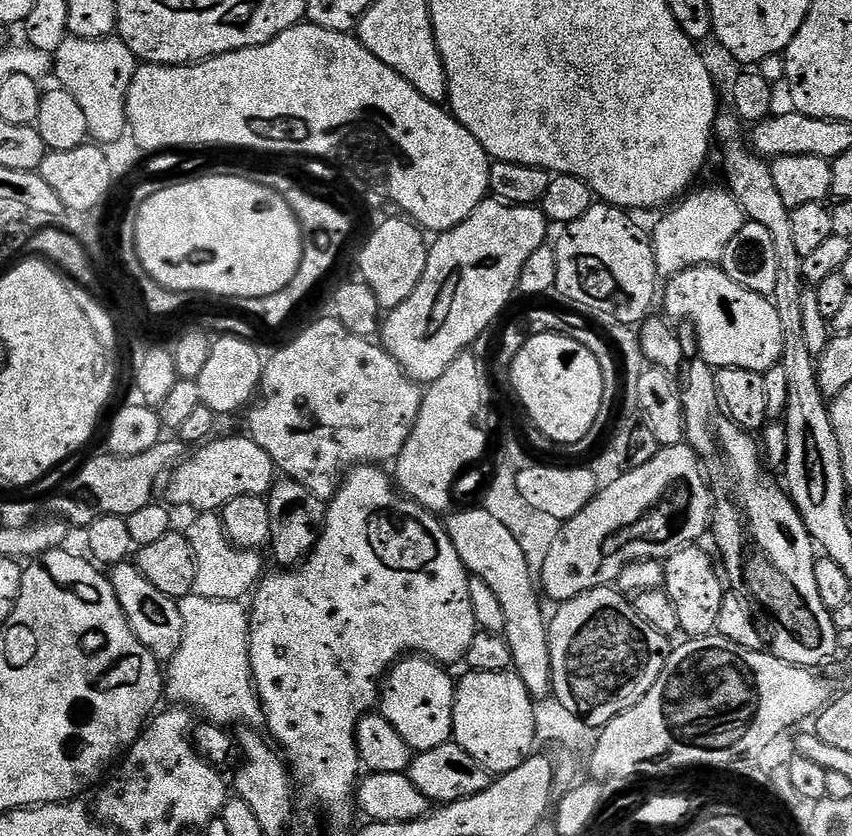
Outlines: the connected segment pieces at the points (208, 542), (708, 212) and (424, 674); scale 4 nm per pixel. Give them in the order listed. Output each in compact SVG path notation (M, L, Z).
M200 514L186 535L190 542L190 550L194 550L196 563L195 595L202 598L243 601L244 595L248 591L249 595L259 585L265 571L264 564L260 561L261 553L236 547L226 534L223 519L219 515Z
M725 189L702 190L685 197L670 214L660 219L651 231L652 249L657 275L672 279L686 269L712 266L719 263L726 247L738 230L746 223L741 206Z
M412 654L407 658L397 660L392 665L392 669L388 672L382 685L378 701L379 715L384 716L386 722L390 722L390 726L394 726L394 730L398 730L398 734L402 734L402 738L406 738L413 753L434 750L434 746L442 746L453 739L454 710L452 707L456 697L457 681L454 676L452 680L452 676L448 672L451 671L447 667L437 664L436 661L429 660L420 654Z

